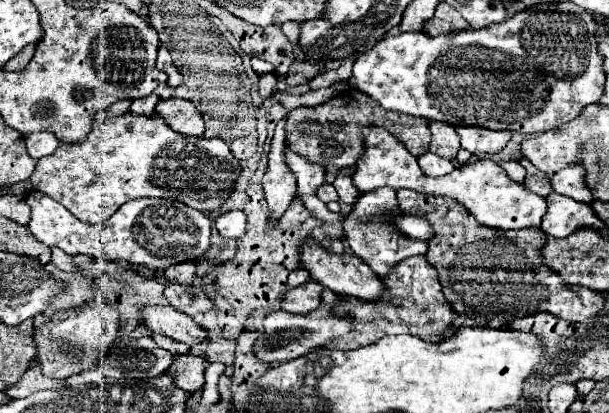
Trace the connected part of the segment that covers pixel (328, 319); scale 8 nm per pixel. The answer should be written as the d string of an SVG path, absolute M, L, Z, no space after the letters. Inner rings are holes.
M322 289L320 307L306 315L294 315L294 313L286 313L286 311L270 313L264 319L264 331L254 341L254 349L252 349L254 355L268 365L280 365L284 361L306 355L310 349L322 347L332 337L340 337L340 335L348 333L354 327L354 321L350 317L336 317L332 313L332 309L334 309L334 305L338 305L338 301L340 301L340 297L336 293L332 293L330 289Z

